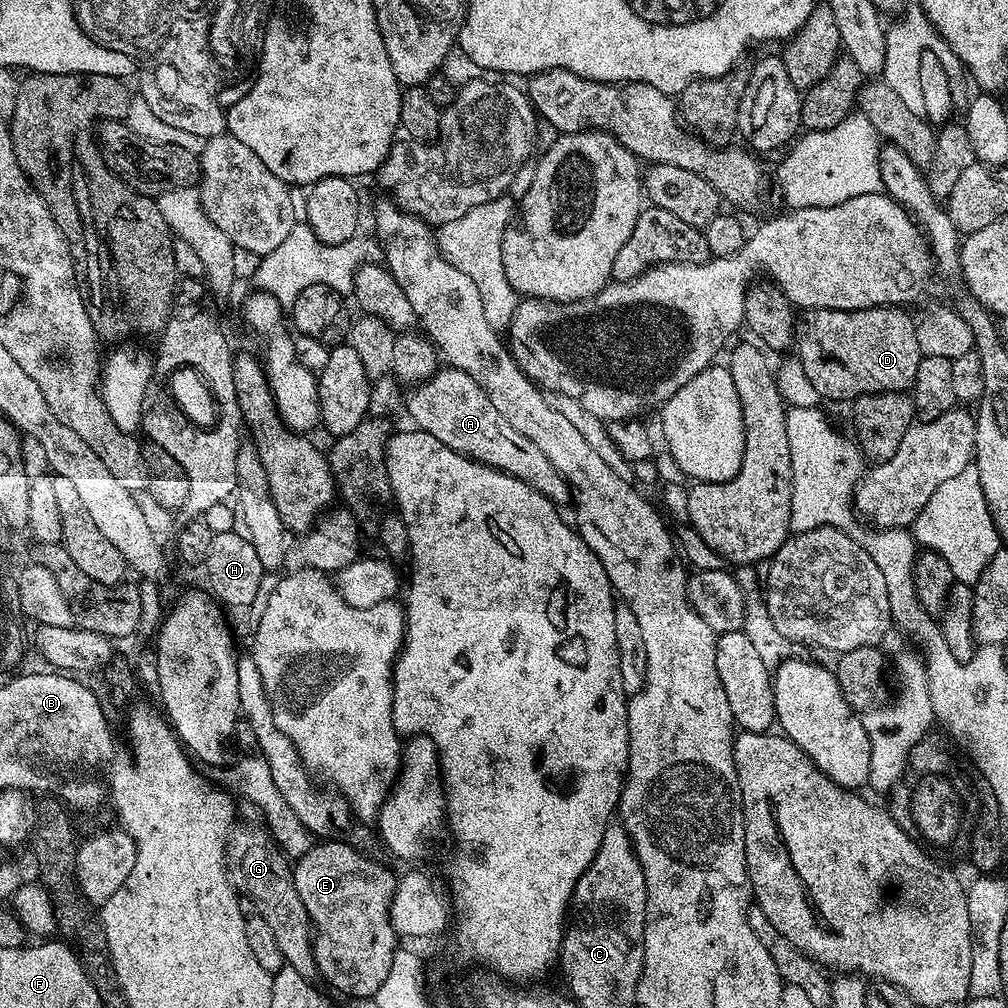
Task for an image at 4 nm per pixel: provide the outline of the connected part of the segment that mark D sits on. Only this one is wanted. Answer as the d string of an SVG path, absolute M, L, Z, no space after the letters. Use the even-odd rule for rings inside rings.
M885 306L857 312L809 308L799 313L794 352L821 398L851 402L862 394L911 389L921 353L917 321L904 312L900 306Z

